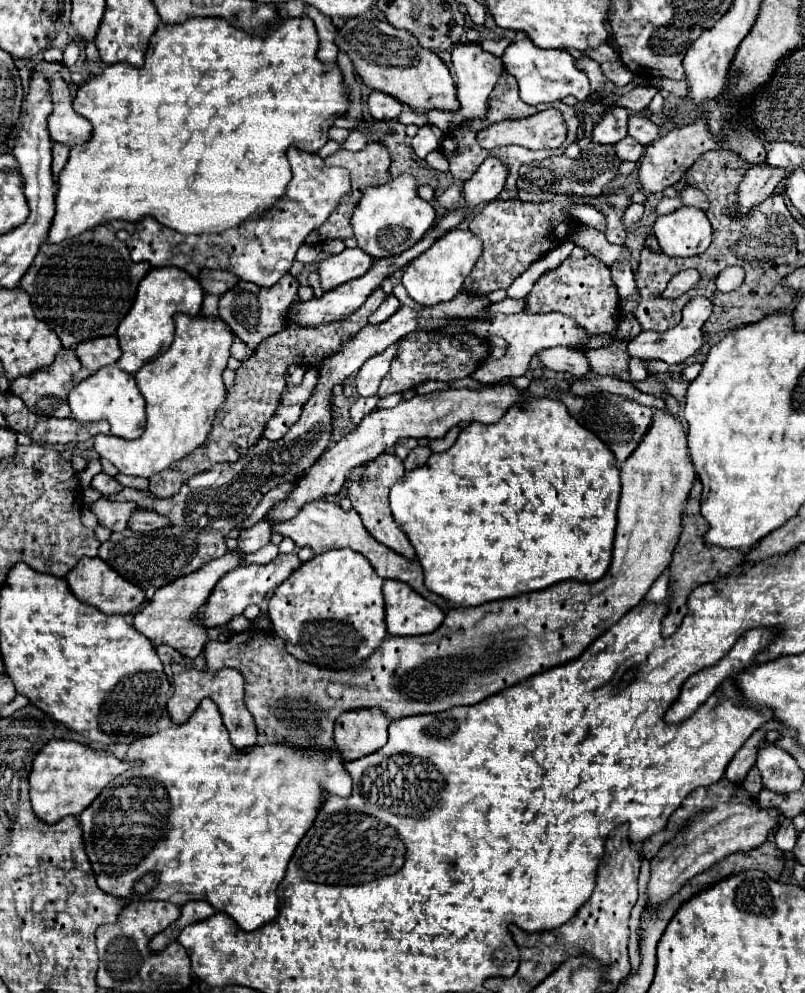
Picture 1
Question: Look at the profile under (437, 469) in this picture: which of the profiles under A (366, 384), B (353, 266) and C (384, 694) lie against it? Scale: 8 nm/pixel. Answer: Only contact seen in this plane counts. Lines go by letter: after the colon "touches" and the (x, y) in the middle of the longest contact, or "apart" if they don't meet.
A: apart
B: apart
C: touches (569, 579)

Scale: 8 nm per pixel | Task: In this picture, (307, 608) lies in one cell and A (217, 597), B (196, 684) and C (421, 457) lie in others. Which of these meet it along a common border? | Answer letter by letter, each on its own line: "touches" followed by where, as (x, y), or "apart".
A: touches (288, 576)
B: apart
C: apart

